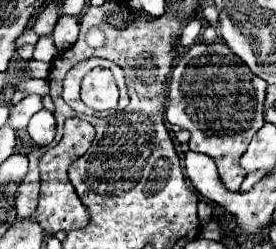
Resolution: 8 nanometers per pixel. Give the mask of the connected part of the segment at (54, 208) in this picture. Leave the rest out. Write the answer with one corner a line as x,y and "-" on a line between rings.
67,119
65,121
65,133
63,139
49,149
41,161
39,161
39,171
41,171
41,195
39,195
39,205
37,205
37,213
35,219
39,221
39,225
49,233
57,233
57,231
69,231
69,229
79,229
85,227
89,223
89,213
85,209
85,205
79,201
73,185
69,183
67,177
67,167
79,159
93,143
95,137
95,129
91,127
91,123
83,121
83,119

